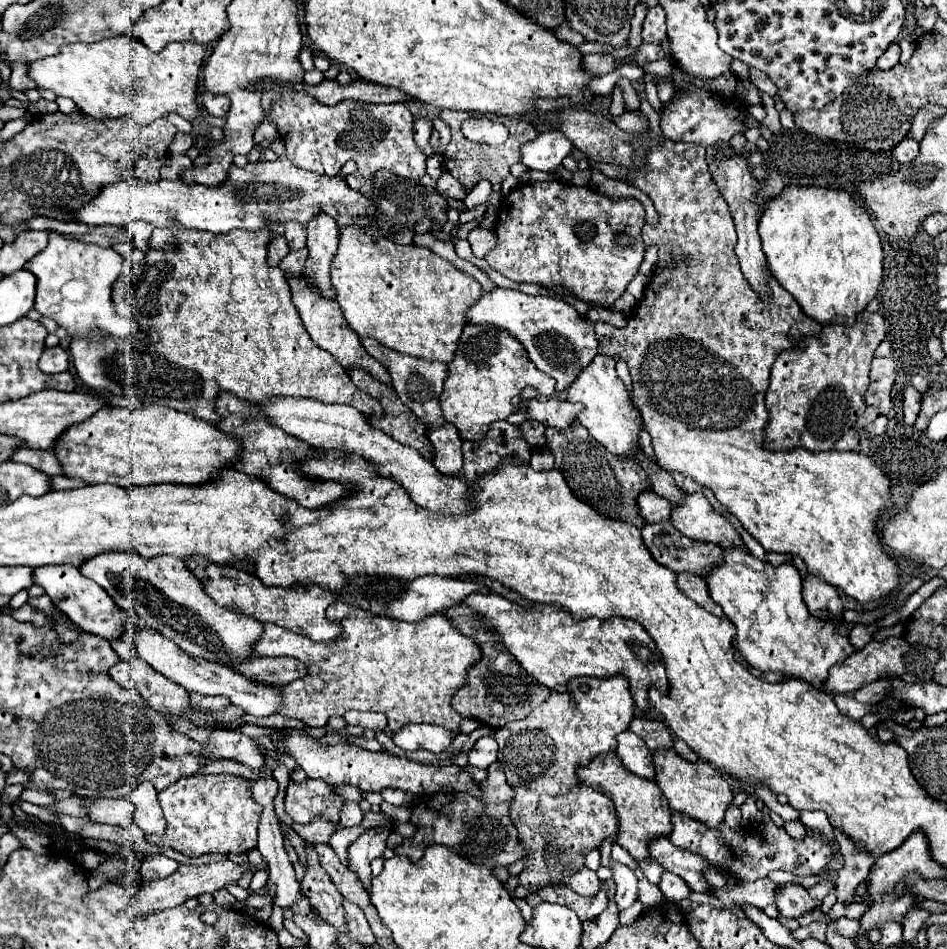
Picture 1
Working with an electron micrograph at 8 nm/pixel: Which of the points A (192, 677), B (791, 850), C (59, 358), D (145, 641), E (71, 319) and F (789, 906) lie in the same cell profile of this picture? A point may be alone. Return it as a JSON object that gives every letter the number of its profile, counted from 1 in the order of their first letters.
{"A":1,"B":2,"C":3,"D":1,"E":4,"F":5}

